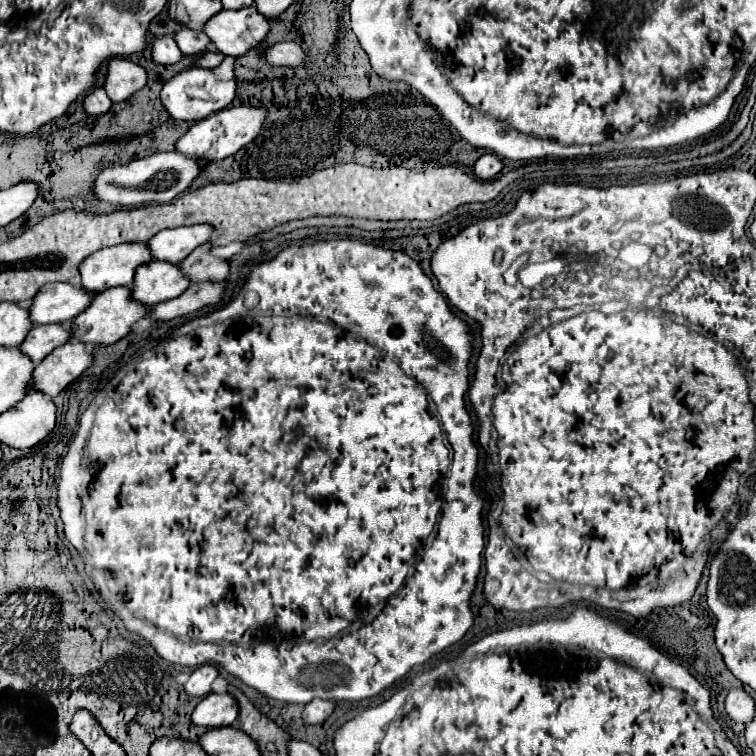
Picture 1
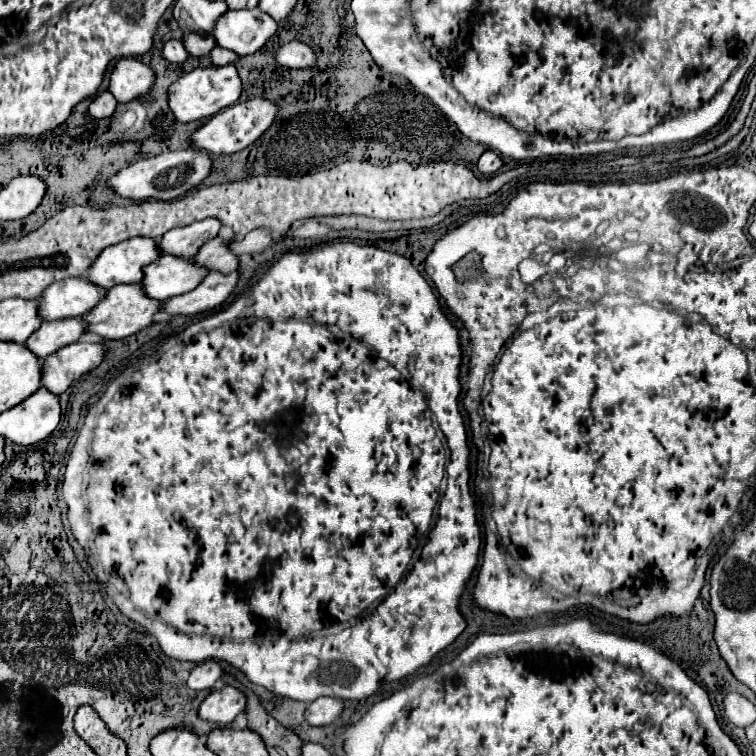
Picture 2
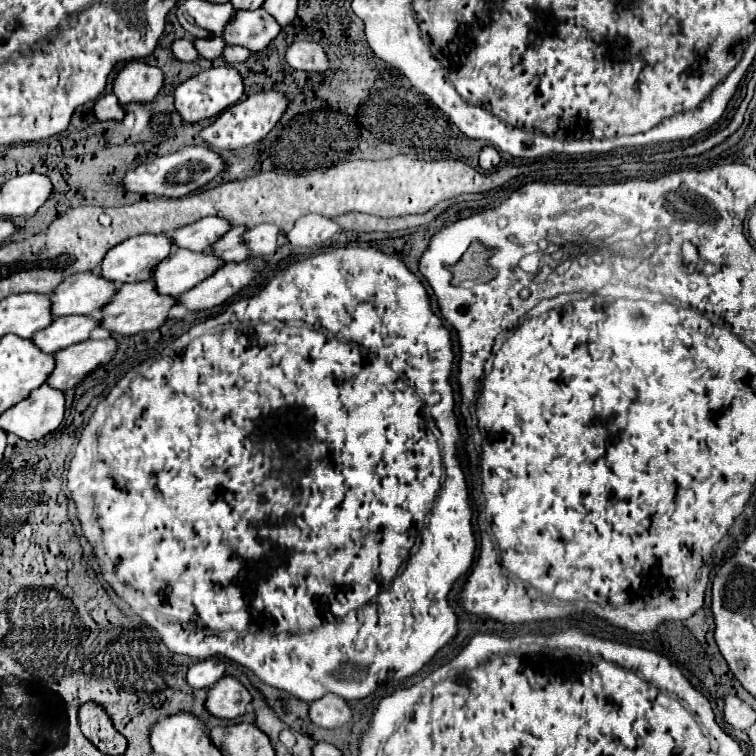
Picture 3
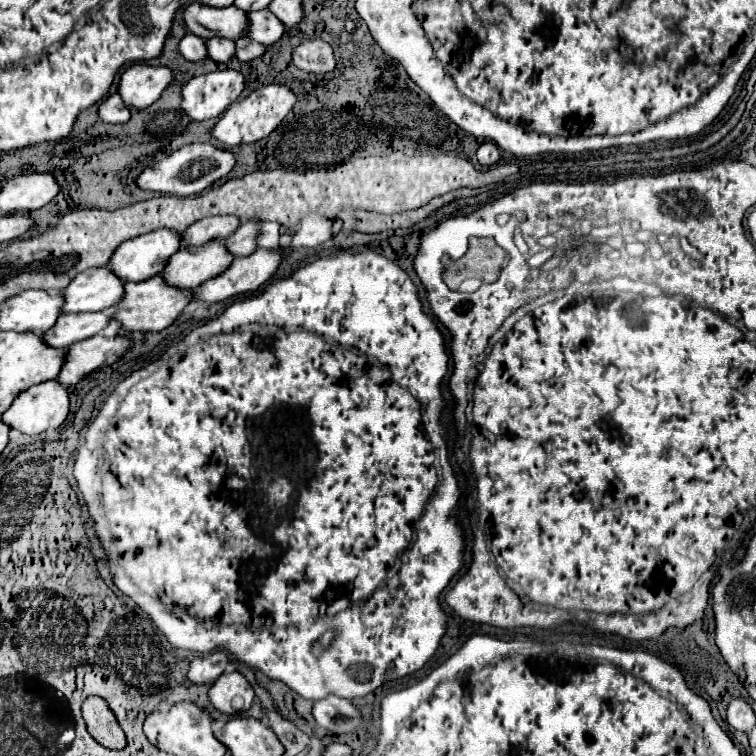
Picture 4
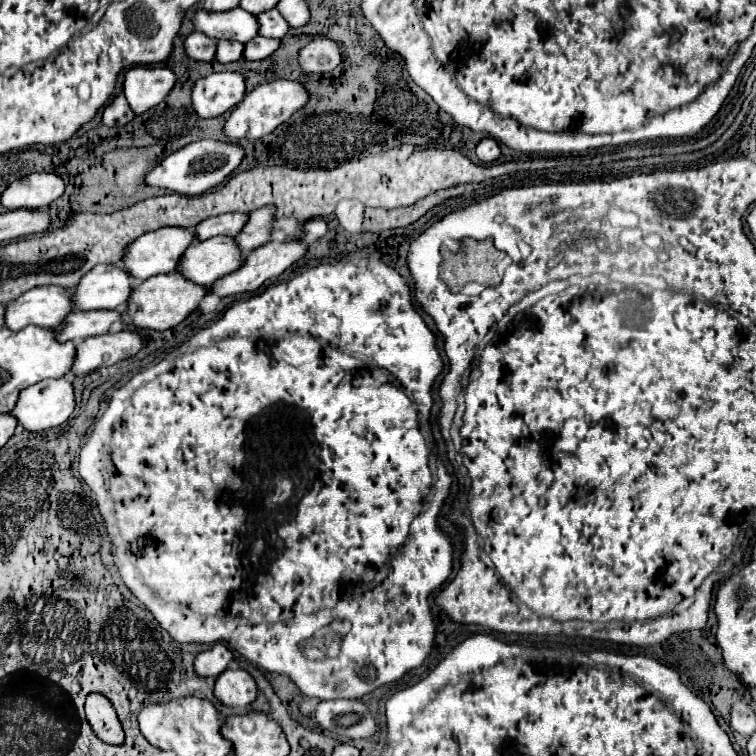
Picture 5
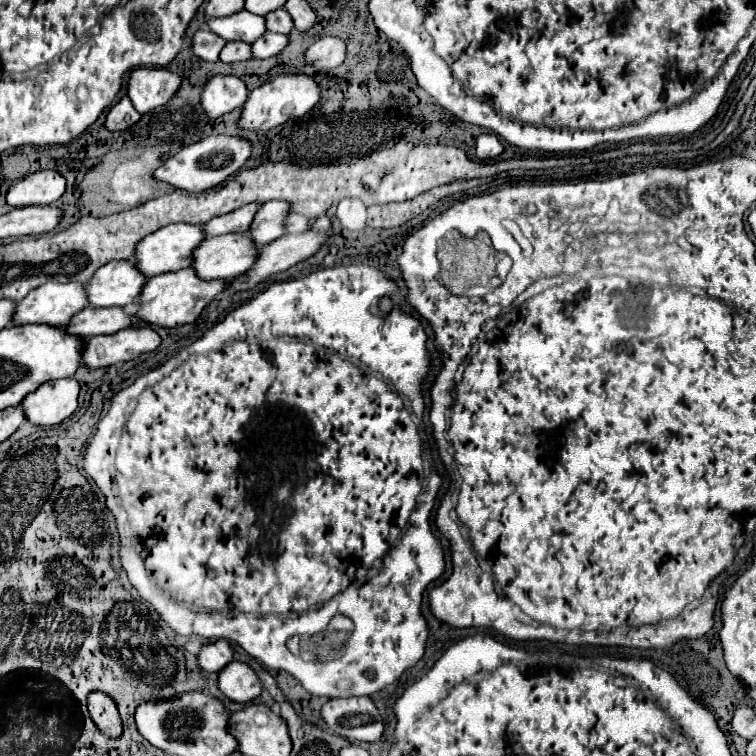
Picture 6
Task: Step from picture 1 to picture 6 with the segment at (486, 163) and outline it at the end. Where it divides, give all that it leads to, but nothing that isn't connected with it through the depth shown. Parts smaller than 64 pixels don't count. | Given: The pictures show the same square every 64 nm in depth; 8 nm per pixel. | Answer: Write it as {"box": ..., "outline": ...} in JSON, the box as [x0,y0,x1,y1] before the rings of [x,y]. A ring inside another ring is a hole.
{"box":[476,134,504,160],"outline":[[[482,134],[476,140],[476,154],[478,154],[480,160],[496,158],[502,150],[504,150],[504,146],[502,146],[502,142],[494,134]]]}

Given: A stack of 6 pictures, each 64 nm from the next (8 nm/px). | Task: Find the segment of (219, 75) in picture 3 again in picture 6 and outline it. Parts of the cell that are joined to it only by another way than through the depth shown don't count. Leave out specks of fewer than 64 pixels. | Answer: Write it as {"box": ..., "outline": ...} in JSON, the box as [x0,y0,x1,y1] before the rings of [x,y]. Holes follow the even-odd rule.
{"box":[202,76,248,118],"outline":[[[214,76],[202,92],[202,108],[210,118],[224,116],[244,106],[248,98],[246,84],[236,76]]]}

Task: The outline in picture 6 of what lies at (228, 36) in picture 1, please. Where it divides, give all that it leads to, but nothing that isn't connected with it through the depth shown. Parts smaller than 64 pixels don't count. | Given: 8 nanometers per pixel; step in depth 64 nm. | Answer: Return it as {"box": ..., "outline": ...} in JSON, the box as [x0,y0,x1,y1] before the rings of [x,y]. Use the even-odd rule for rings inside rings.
{"box":[266,8,294,34],"outline":[[[278,8],[276,12],[270,12],[266,16],[268,22],[268,30],[270,32],[280,32],[280,34],[290,34],[290,30],[294,28],[292,18],[288,16],[288,12],[284,12],[284,8]]]}

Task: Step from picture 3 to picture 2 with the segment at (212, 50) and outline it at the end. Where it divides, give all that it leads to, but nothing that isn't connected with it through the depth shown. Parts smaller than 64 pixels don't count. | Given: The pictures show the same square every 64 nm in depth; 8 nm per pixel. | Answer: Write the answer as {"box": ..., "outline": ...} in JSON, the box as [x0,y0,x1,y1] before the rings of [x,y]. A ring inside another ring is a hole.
{"box":[184,34,216,58],"outline":[[[188,34],[184,36],[184,46],[190,52],[190,56],[202,58],[202,56],[210,56],[212,48],[216,46],[216,40],[212,34]]]}

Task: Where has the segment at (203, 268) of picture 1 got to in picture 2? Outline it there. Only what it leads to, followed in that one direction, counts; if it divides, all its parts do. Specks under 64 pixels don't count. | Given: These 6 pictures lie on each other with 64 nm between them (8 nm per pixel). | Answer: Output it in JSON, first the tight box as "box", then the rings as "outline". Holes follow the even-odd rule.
{"box":[194,238,240,272],"outline":[[[214,238],[206,242],[200,252],[194,256],[196,264],[206,266],[208,270],[218,270],[218,272],[232,272],[238,268],[240,258],[230,250],[230,240],[228,238]]]}

